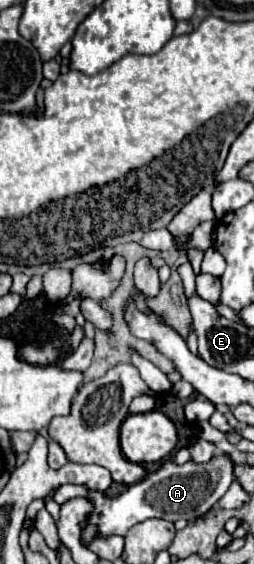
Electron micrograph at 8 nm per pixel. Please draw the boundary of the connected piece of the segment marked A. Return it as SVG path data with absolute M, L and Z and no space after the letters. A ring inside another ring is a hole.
M216 454L210 462L198 464L194 460L188 460L184 464L176 464L174 460L164 460L162 466L144 476L140 482L132 484L128 490L124 490L116 498L106 498L102 492L90 492L86 486L62 486L53 495L55 502L63 502L63 496L88 496L96 502L96 510L90 514L88 522L96 524L100 530L100 536L110 536L110 534L120 534L126 536L126 532L148 518L162 518L176 522L180 518L184 520L194 520L204 516L206 512L212 510L212 506L226 494L234 480L234 466L232 466L230 454Z

